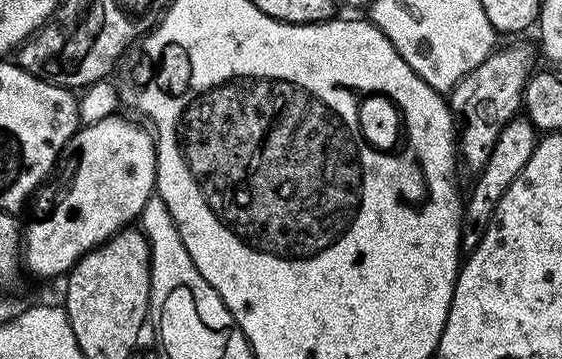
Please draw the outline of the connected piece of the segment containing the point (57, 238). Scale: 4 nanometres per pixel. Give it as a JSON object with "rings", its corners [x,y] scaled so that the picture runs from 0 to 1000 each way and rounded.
{"rings":[[[212,323],[149,345],[139,362],[141,462],[119,540],[78,616],[62,616],[50,638],[46,630],[37,660],[37,727],[59,769],[110,774],[125,760],[149,705],[231,630],[233,613],[253,596],[258,565],[270,557],[278,535],[276,382],[244,340]]]}

